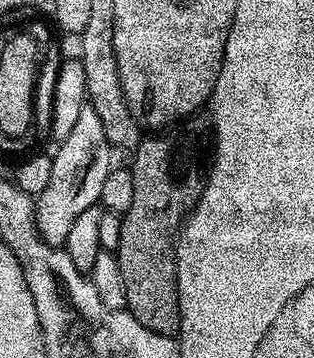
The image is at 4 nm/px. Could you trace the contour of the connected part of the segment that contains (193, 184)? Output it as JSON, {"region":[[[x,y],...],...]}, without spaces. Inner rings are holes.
{"region":[[[188,117],[163,133],[148,133],[135,144],[136,156],[130,163],[134,197],[130,209],[121,216],[119,245],[116,250],[121,281],[125,291],[125,308],[140,325],[159,335],[175,336],[180,328],[180,302],[177,299],[175,248],[183,221],[196,208],[204,192],[205,168],[210,159],[210,123],[207,118]]]}

